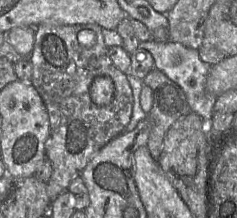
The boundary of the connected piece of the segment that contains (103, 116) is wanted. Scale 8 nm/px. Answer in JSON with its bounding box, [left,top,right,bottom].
[27,24,133,202]

